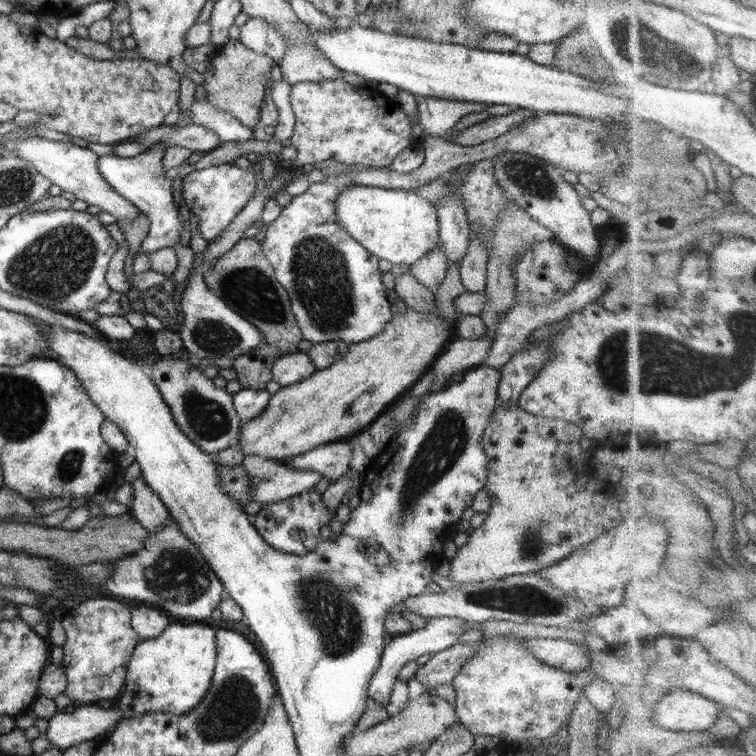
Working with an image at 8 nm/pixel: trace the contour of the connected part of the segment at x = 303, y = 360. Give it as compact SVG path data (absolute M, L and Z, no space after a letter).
M296 351L292 354L281 355L272 365L272 378L281 386L290 386L310 378L317 370L308 353Z

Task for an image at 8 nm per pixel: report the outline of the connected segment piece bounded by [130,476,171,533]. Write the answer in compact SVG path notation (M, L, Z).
M141 476L130 484L134 488L134 501L130 508L134 512L133 518L149 533L164 527L167 520L171 518L166 505L158 498L157 494L152 492L152 489Z

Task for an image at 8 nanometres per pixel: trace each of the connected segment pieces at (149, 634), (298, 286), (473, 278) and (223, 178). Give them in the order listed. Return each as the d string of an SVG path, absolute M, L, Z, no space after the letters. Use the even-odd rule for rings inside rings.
M140 606L131 610L131 625L141 640L156 638L173 622L166 613L156 607Z
M337 173L330 175L324 182L310 184L304 194L294 196L290 204L282 207L280 216L268 225L261 243L268 263L274 267L277 281L289 294L291 309L303 338L313 344L326 341L344 341L350 344L370 340L382 333L393 316L392 303L386 297L387 288L382 283L383 272L378 267L379 259L337 223L334 203L342 191L356 186L352 176L352 173Z
M472 233L468 251L460 263L460 280L465 292L483 292L487 281L489 252L481 240Z
M223 163L196 169L184 176L182 196L190 209L192 219L198 222L198 231L204 241L214 242L255 196L257 169L256 163L252 163L247 169L237 166L236 163Z

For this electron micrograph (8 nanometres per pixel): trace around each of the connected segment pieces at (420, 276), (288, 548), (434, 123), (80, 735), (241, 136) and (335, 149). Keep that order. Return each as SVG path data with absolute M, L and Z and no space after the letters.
M441 244L436 249L422 259L418 260L414 265L410 265L411 276L426 288L431 289L438 287L446 276L446 270L449 268L449 261Z
M315 488L305 490L298 496L287 498L285 503L263 505L256 516L252 516L253 525L258 534L276 550L295 554L308 554L322 540L320 530L330 525L335 519L335 512L327 509L322 493Z
M416 97L419 124L427 135L445 136L454 125L467 114L485 110L488 103L472 101L451 101L434 97Z
M96 705L79 706L71 714L57 713L48 719L44 738L50 740L51 746L64 751L78 743L103 737L120 720L123 720L122 710L117 706L106 710Z
M194 97L193 103L187 110L187 116L191 118L191 122L198 126L203 126L208 130L216 133L222 143L225 142L242 142L250 140L253 137L252 129L244 126L231 112L226 112L217 106L214 106L207 98L204 100L198 100Z
M322 79L320 82L299 82L292 85L290 102L295 114L294 133L288 139L288 144L297 150L296 164L316 164L321 160L337 160L344 164L363 164L374 168L384 168L392 164L399 152L405 148L420 147L412 136L410 119L400 109L396 100L382 95L376 88L357 87L346 83L343 79Z

